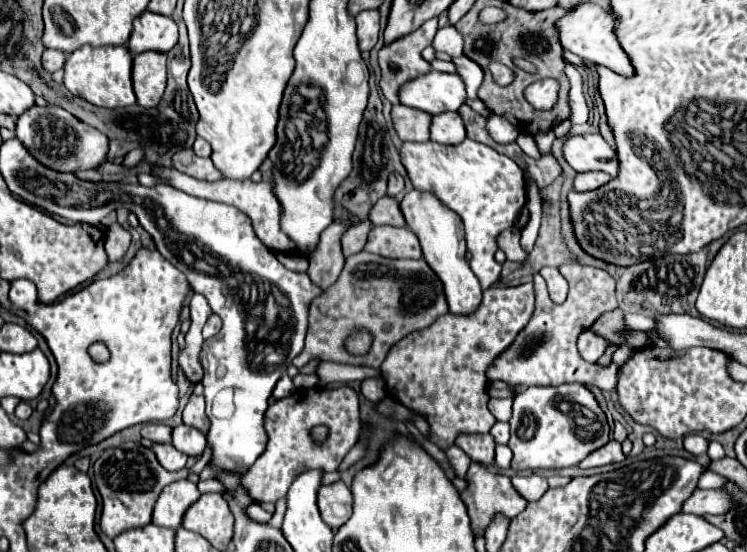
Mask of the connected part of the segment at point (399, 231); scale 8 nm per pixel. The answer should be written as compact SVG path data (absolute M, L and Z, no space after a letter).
M377 226L371 230L365 250L373 254L389 254L391 258L421 258L421 246L417 236L409 228Z

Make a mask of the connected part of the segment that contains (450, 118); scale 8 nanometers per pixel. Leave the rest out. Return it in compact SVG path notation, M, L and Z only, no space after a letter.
M443 112L433 116L431 122L431 140L439 144L461 144L465 138L465 128L459 112Z

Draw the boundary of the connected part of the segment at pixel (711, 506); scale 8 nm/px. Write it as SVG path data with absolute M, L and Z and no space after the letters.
M695 490L683 504L685 514L707 516L707 514L725 514L731 508L731 498L723 490Z

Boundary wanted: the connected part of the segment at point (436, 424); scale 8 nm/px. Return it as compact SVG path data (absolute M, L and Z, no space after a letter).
M533 284L515 288L491 286L483 292L481 306L471 314L445 314L431 326L407 334L399 340L391 354L381 364L383 380L389 394L401 404L419 412L431 426L431 440L445 450L459 432L483 434L497 422L489 412L489 378L485 376L489 364L525 328L533 316L535 294Z

